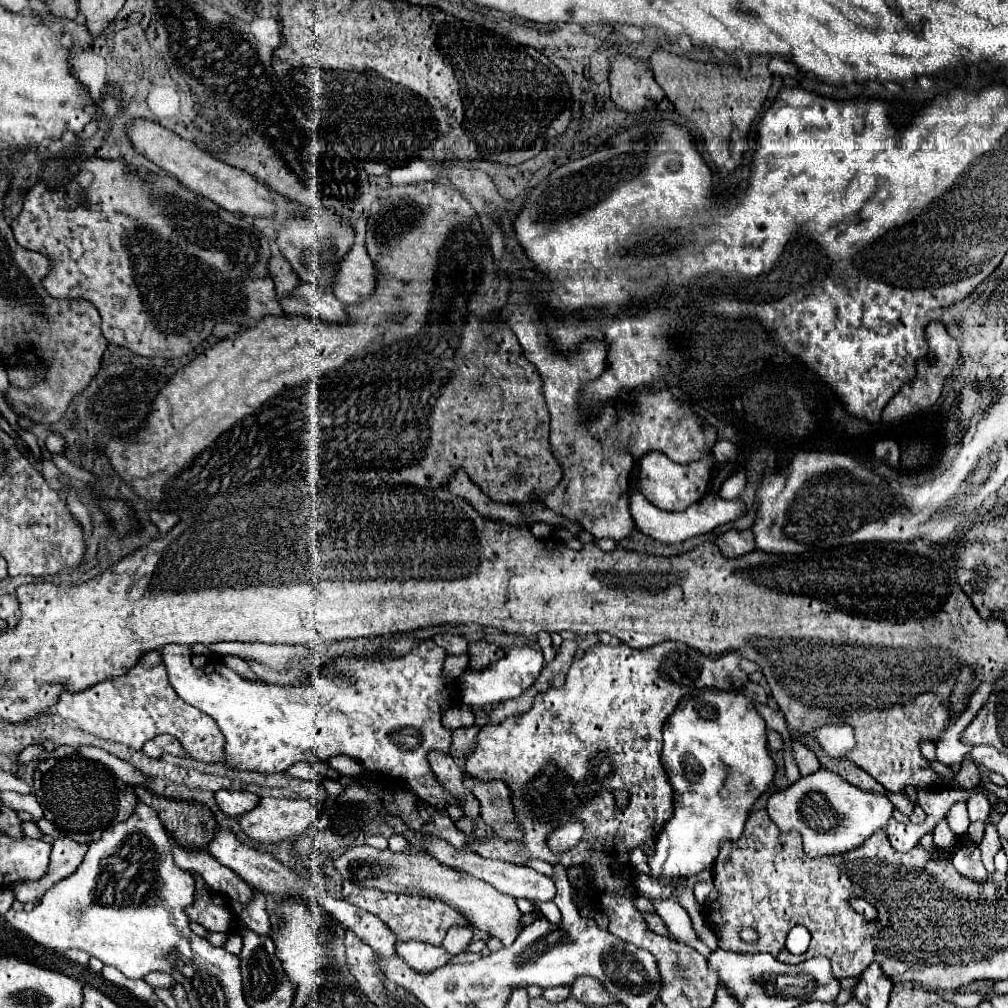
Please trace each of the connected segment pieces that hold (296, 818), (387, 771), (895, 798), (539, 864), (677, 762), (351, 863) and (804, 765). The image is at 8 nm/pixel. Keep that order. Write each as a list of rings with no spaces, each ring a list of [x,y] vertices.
[[[319,797],[319,800],[285,800],[285,798],[261,798],[259,804],[241,814],[237,818],[239,822],[239,828],[241,832],[255,840],[255,842],[261,842],[261,844],[275,844],[275,842],[281,842],[281,840],[293,840],[297,838],[317,816],[315,812],[315,802],[323,803],[324,797]]]
[[[425,640],[421,642],[415,650],[411,650],[409,654],[401,656],[401,658],[395,658],[395,660],[389,660],[389,658],[383,658],[379,660],[379,656],[373,656],[369,658],[369,662],[365,660],[359,660],[359,658],[341,658],[339,662],[335,662],[331,668],[325,668],[321,670],[321,676],[317,680],[313,680],[311,684],[303,684],[301,688],[281,688],[281,686],[273,686],[273,684],[265,684],[265,682],[249,682],[249,680],[243,680],[241,676],[237,676],[233,670],[229,670],[223,662],[207,662],[203,668],[193,668],[191,662],[192,651],[189,646],[185,644],[167,644],[165,648],[161,649],[161,658],[167,666],[167,672],[169,672],[169,682],[171,686],[175,688],[175,692],[191,706],[199,708],[201,712],[209,714],[219,730],[223,732],[225,736],[225,748],[223,748],[223,758],[221,758],[221,764],[231,768],[231,770],[241,770],[241,772],[259,772],[259,774],[279,774],[279,772],[285,772],[291,764],[295,762],[311,762],[311,764],[317,764],[317,762],[325,762],[329,760],[331,756],[339,756],[339,754],[345,754],[349,758],[355,758],[359,760],[365,770],[369,772],[381,772],[383,776],[391,778],[393,782],[397,782],[399,786],[405,786],[411,794],[415,794],[417,798],[421,798],[423,802],[427,802],[429,806],[433,806],[435,810],[441,810],[445,812],[447,806],[463,806],[459,798],[455,798],[451,792],[447,792],[437,776],[433,774],[433,770],[429,770],[429,760],[427,760],[427,754],[429,750],[441,750],[441,752],[449,752],[451,748],[451,731],[441,722],[441,714],[451,706],[453,700],[449,700],[449,694],[447,694],[447,686],[445,686],[445,680],[441,678],[441,672],[443,672],[443,660],[445,660],[445,650],[441,646],[437,646],[433,640]]]
[[[905,792],[889,794],[889,798],[891,798],[891,802],[895,804],[895,808],[897,808],[899,812],[903,812],[903,814],[907,814],[907,816],[913,812],[913,802],[911,802],[911,798],[909,798]]]
[[[527,858],[525,864],[531,866],[533,870],[537,870],[537,872],[545,874],[545,876],[551,876],[551,874],[553,874],[553,866],[551,866],[549,862],[545,862],[545,860],[539,860],[539,858]]]
[[[701,690],[699,698],[681,700],[677,710],[663,724],[663,754],[661,762],[669,768],[669,782],[673,786],[673,816],[665,822],[657,838],[657,846],[649,856],[649,876],[661,884],[685,884],[687,878],[713,868],[721,842],[741,838],[743,824],[753,802],[765,792],[775,774],[775,764],[767,754],[765,722],[757,714],[753,702],[741,692]]]
[[[357,846],[347,850],[345,854],[333,858],[333,868],[349,882],[361,888],[379,888],[383,892],[397,892],[397,894],[415,894],[425,898],[437,898],[459,914],[469,918],[471,926],[485,930],[489,936],[495,936],[503,942],[503,946],[511,946],[519,934],[519,918],[521,912],[515,906],[511,896],[497,892],[487,882],[473,878],[465,872],[455,872],[435,858],[421,854],[421,852],[391,852],[391,850],[377,850],[369,846]]]
[[[795,742],[791,746],[791,754],[793,754],[793,758],[795,758],[797,766],[799,766],[801,776],[809,776],[809,774],[813,774],[813,772],[817,772],[821,768],[817,756],[809,748],[805,748],[801,742]]]

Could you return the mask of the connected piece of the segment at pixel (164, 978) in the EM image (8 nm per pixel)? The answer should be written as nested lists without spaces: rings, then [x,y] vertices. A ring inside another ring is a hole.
[[[153,972],[153,974],[147,974],[145,978],[143,978],[147,984],[151,984],[153,988],[173,988],[175,986],[175,980],[171,978],[171,976],[167,976],[167,974],[157,974],[157,972]]]

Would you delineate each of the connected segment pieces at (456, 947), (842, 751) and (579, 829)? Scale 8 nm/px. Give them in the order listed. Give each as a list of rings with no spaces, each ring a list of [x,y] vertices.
[[[453,926],[449,928],[445,940],[443,940],[443,948],[451,954],[451,956],[457,956],[461,952],[465,952],[471,944],[471,928],[461,928],[461,926]]]
[[[847,724],[821,726],[811,736],[817,740],[823,752],[831,758],[845,758],[845,754],[849,754],[855,748],[853,728]]]
[[[571,820],[571,822],[563,822],[561,826],[555,826],[549,836],[547,836],[547,846],[553,854],[561,856],[565,852],[569,852],[571,848],[575,848],[585,832],[585,824],[579,820]]]

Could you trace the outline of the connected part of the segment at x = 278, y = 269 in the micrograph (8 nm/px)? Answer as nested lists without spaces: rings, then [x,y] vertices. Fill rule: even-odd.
[[[271,258],[269,272],[271,272],[269,276],[275,282],[275,290],[277,290],[277,296],[279,298],[291,296],[293,290],[301,284],[299,278],[297,278],[297,274],[291,270],[289,262],[285,262],[285,258]]]

